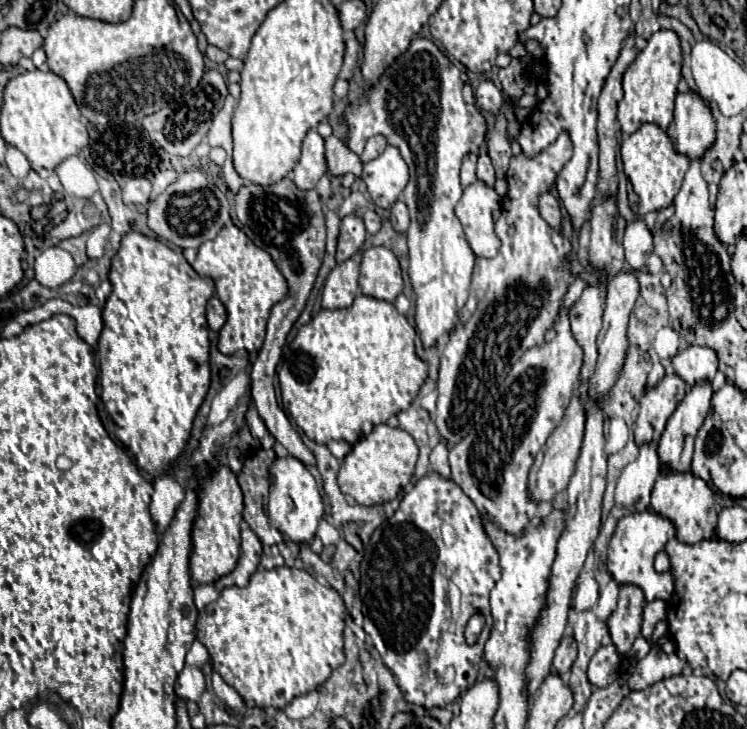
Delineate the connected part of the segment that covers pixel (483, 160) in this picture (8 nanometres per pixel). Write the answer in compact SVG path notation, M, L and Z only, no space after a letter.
M486 148L480 150L480 156L478 156L478 172L476 176L480 180L484 180L488 186L494 186L494 166L490 162L490 156L486 152Z

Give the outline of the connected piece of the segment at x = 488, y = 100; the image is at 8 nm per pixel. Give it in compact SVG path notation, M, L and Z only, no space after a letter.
M492 80L480 82L478 92L480 94L474 94L476 96L476 106L486 110L486 112L498 114L500 108L502 108L502 92L492 84Z

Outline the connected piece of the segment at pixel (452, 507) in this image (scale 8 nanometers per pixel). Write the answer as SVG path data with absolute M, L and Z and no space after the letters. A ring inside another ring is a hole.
M428 472L428 474L422 476L422 478L414 484L414 488L402 498L398 512L396 512L392 518L388 518L388 522L382 524L382 526L372 534L372 538L370 538L370 542L368 542L366 550L364 550L364 560L362 560L362 566L360 566L360 574L362 574L362 580L360 580L360 596L362 596L362 602L364 602L364 604L362 604L364 630L366 630L368 638L372 640L372 646L378 650L382 662L384 662L384 664L390 668L390 672L396 676L396 682L398 682L398 686L400 686L400 690L402 690L402 694L404 694L404 700L410 702L410 704L422 706L422 708L426 708L426 710L430 710L430 708L444 708L444 706L452 704L460 694L454 694L454 692L450 690L452 686L442 686L442 684L440 684L440 678L444 676L444 672L446 672L448 666L454 666L454 668L456 668L456 674L460 674L460 692L466 690L470 684L474 684L476 674L478 674L478 666L480 666L482 656L484 656L484 642L488 640L490 628L492 628L490 602L488 602L488 600L490 600L490 590L492 590L494 584L500 580L498 552L496 552L496 548L492 546L492 542L490 542L490 538L488 538L486 530L484 530L482 516L480 516L480 512L476 510L476 506L472 504L472 500L462 492L462 488L460 488L456 482L452 482L452 480L448 480L448 478L442 478L438 472ZM474 560L480 560L480 578L478 578L478 570L476 570L476 590L472 590L472 592L468 592L468 594L466 594L466 590L460 590L460 592L464 592L464 594L462 594L462 600L460 600L460 616L458 616L458 620L454 622L454 620L452 620L452 608L450 608L450 602L448 602L448 584L450 584L452 576L456 576L458 568L476 568L476 566L474 566ZM474 610L476 610L476 612L482 612L488 622L486 622L486 626L484 626L484 630L482 630L480 640L476 642L476 646L470 646L470 644L466 644L466 640L464 640L464 626L466 626L468 618L474 614Z

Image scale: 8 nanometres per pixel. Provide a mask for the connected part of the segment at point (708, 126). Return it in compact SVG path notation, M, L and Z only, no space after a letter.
M686 92L676 96L676 110L672 128L668 128L674 150L690 160L702 158L716 140L716 122L710 108L698 94Z

